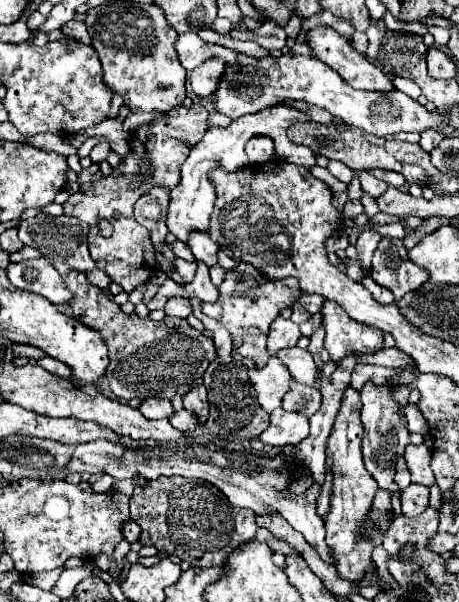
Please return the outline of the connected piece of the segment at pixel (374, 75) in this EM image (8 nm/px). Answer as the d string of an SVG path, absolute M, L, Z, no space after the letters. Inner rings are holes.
M319 25L317 29L311 29L305 37L305 43L311 47L313 55L323 61L325 65L329 65L333 71L337 71L351 87L355 89L367 89L367 91L393 91L393 83L391 79L381 73L373 63L367 61L367 57L359 51L355 51L351 47L351 43L341 35L337 33L335 29L329 29L327 25Z

